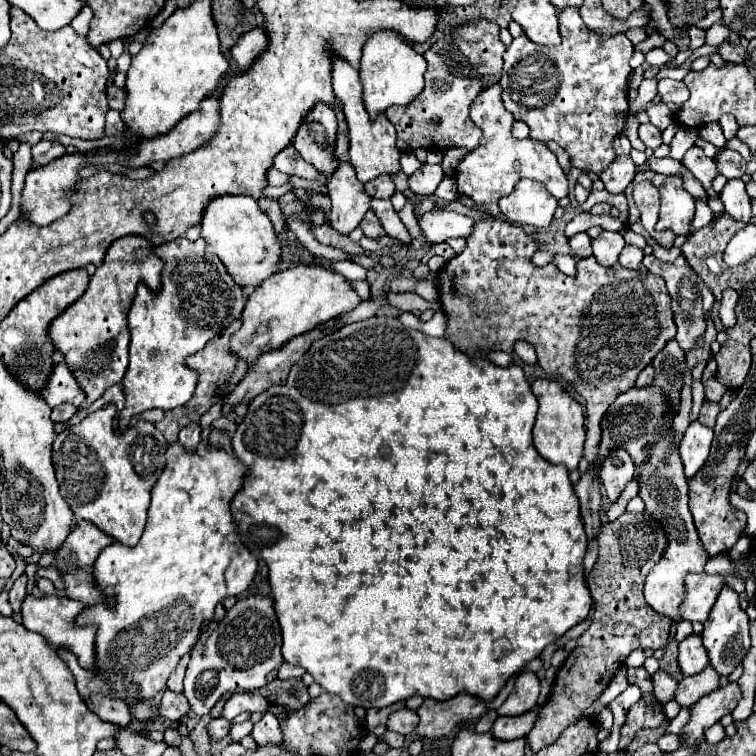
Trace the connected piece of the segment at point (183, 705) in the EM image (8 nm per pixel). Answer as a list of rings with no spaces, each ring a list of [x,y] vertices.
[[[167,689],[162,697],[157,713],[159,716],[168,720],[179,721],[190,710],[190,704],[183,693],[177,693]]]

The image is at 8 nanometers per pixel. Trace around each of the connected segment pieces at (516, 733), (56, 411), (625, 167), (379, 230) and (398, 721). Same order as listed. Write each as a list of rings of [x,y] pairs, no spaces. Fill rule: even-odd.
[[[534,709],[518,715],[518,717],[498,717],[494,727],[492,727],[492,733],[496,739],[502,739],[502,741],[526,737],[526,733],[534,727],[536,717],[538,715],[534,713]]]
[[[60,405],[52,409],[52,421],[68,421],[74,415],[74,405]]]
[[[620,155],[616,157],[616,161],[600,175],[600,179],[604,181],[606,189],[610,193],[624,193],[624,189],[632,183],[636,175],[636,165],[632,161],[630,155]]]
[[[372,209],[364,215],[360,229],[362,229],[362,231],[364,231],[364,235],[366,235],[366,237],[370,237],[370,239],[380,239],[380,237],[384,237],[384,235],[386,235],[386,231],[384,231],[384,227],[382,227],[380,219],[376,217],[376,213],[374,213]]]
[[[406,707],[400,711],[394,711],[388,719],[388,729],[394,733],[400,733],[400,735],[414,733],[416,725],[418,725],[418,715]]]

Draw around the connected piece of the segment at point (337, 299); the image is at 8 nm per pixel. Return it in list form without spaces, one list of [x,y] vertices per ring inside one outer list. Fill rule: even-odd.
[[[294,265],[274,273],[256,287],[246,301],[242,311],[242,329],[232,335],[232,351],[252,363],[260,353],[282,347],[288,339],[312,331],[316,325],[352,311],[360,303],[358,293],[350,285],[350,281],[324,265]]]

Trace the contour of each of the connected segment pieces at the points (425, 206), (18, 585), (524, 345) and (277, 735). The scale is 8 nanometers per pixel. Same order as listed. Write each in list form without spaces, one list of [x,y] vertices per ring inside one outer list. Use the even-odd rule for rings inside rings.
[[[424,198],[422,200],[422,203],[420,203],[416,208],[415,208],[415,217],[418,220],[424,213],[430,212],[432,207],[436,205],[448,205],[444,199],[436,199],[436,201],[433,201],[429,198]]]
[[[20,575],[20,577],[14,581],[12,589],[10,589],[10,605],[12,605],[12,609],[14,609],[16,613],[20,611],[22,599],[26,597],[26,585],[28,585],[28,577],[26,577],[26,575]]]
[[[516,341],[514,343],[514,353],[528,365],[536,365],[538,355],[534,353],[534,345],[530,345],[528,341]]]
[[[266,711],[262,715],[262,719],[254,725],[252,729],[252,737],[258,745],[266,745],[266,743],[280,743],[282,741],[282,733],[280,733],[280,725],[278,719]]]

